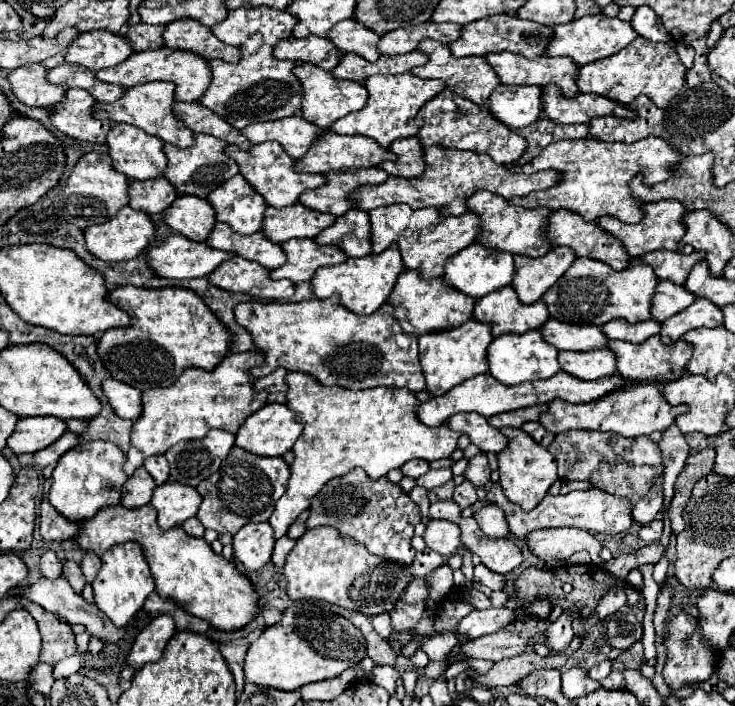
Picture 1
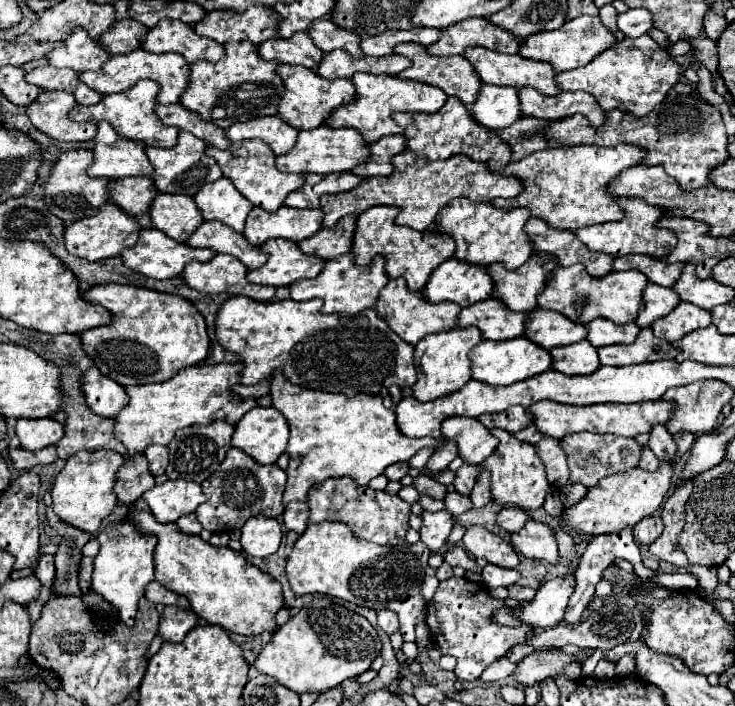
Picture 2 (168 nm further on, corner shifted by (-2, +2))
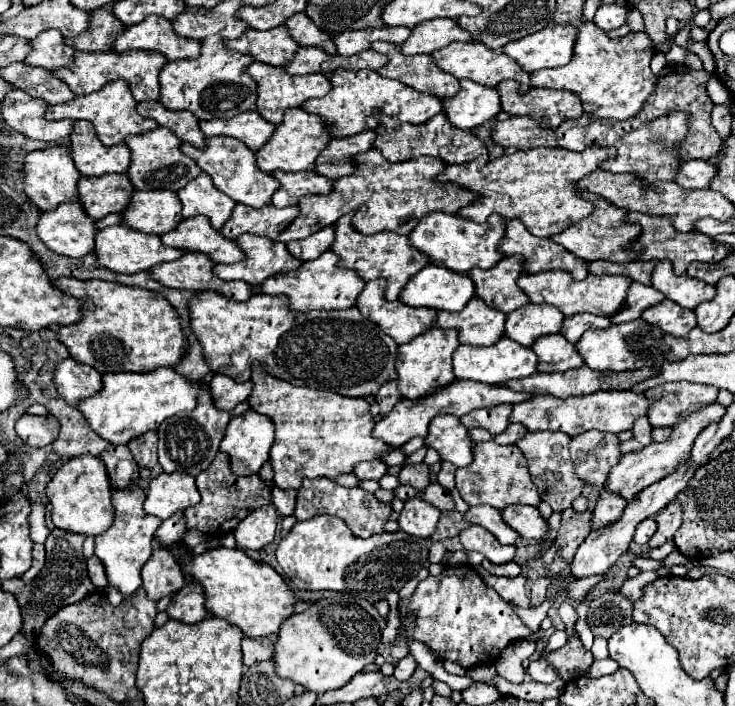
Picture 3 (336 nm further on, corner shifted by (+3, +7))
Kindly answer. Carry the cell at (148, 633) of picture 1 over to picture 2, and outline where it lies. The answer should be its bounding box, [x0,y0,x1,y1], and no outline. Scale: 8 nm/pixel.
[160,606,198,642]

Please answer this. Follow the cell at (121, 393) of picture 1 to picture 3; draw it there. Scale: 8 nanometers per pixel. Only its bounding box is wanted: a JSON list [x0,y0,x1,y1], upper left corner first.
[55,359,103,407]

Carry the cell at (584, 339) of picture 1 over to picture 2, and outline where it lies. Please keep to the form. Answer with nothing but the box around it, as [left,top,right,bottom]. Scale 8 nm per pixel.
[524,308,586,350]

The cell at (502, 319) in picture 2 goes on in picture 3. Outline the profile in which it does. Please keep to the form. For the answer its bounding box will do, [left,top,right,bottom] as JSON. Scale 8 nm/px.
[435,297,505,345]

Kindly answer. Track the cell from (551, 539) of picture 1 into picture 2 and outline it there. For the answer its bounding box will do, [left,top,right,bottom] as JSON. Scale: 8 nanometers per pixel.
[510,520,558,564]

